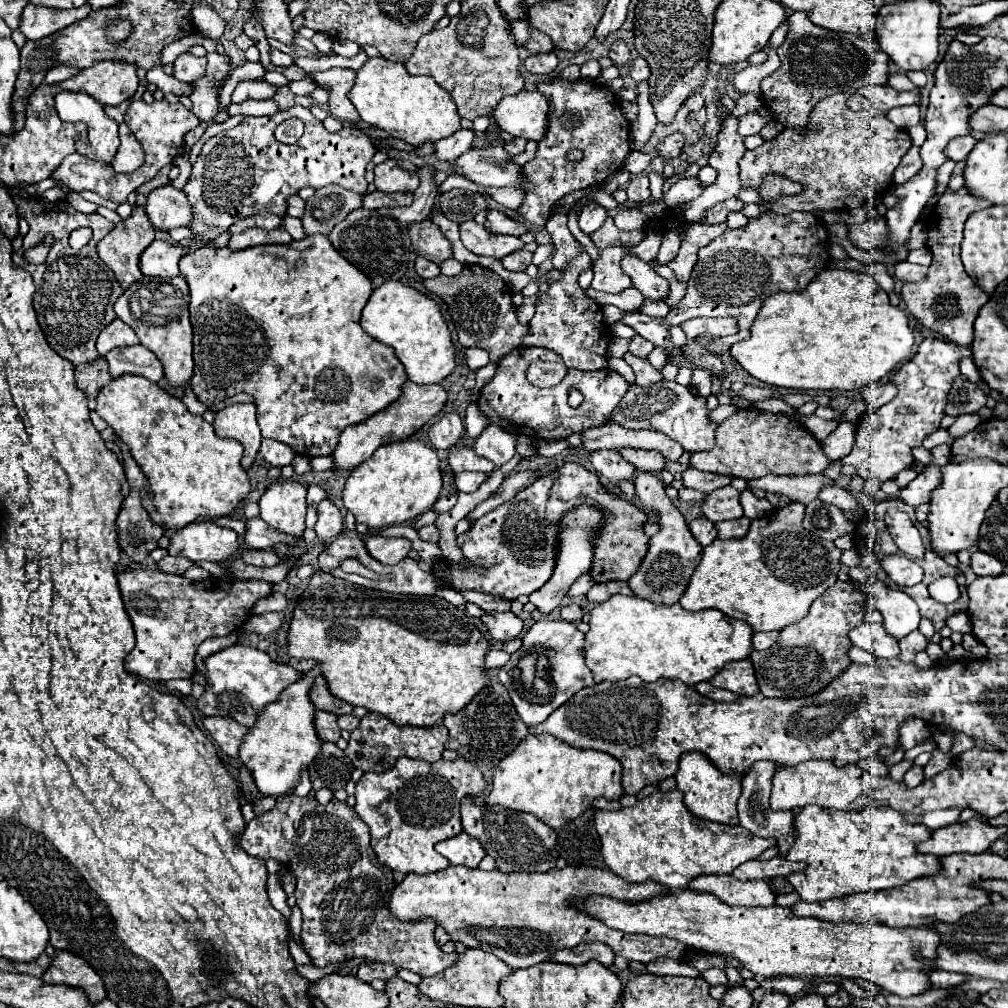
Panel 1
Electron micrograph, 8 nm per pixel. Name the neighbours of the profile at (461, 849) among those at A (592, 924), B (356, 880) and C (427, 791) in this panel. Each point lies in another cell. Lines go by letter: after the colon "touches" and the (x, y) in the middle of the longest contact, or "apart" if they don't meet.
A: touches (464, 865)
B: apart
C: touches (443, 840)

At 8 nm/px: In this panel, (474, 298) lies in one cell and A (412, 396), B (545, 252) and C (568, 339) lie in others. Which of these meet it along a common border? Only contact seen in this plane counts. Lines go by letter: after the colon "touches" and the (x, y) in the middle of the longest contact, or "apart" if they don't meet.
A: apart
B: apart
C: touches (525, 334)

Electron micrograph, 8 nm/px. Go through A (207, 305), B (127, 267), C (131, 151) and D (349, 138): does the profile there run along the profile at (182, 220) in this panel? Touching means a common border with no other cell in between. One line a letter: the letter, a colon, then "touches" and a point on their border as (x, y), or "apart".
A: apart
B: touches (149, 218)
C: apart
D: touches (191, 206)

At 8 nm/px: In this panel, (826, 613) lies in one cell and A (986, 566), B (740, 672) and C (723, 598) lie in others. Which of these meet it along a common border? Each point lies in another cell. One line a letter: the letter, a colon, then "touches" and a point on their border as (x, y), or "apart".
A: apart
B: touches (754, 675)
C: touches (809, 608)

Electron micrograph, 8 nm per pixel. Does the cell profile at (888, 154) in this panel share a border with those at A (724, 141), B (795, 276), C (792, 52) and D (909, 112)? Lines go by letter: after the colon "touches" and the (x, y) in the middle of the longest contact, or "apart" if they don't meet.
A: touches (739, 169)
B: touches (791, 212)
C: touches (815, 106)
D: touches (894, 123)

